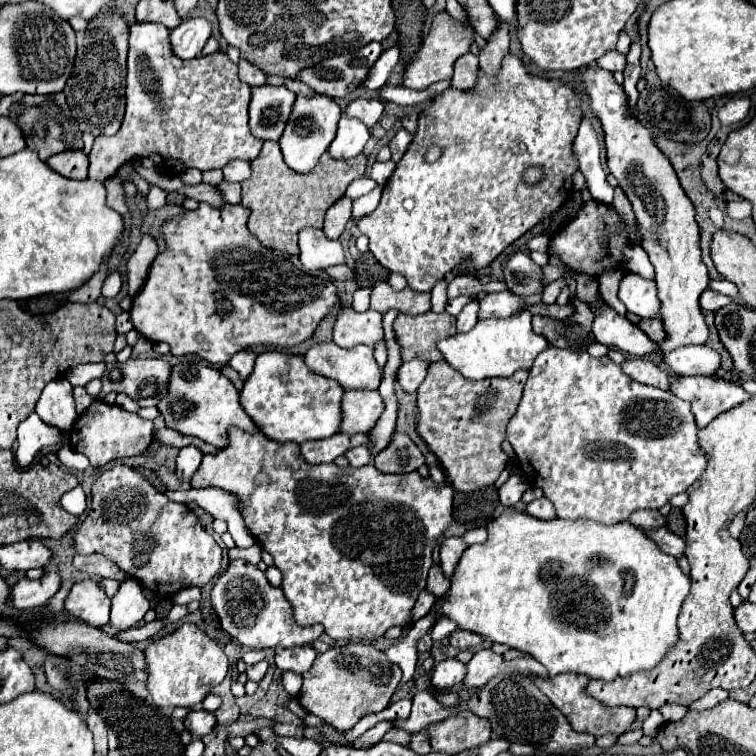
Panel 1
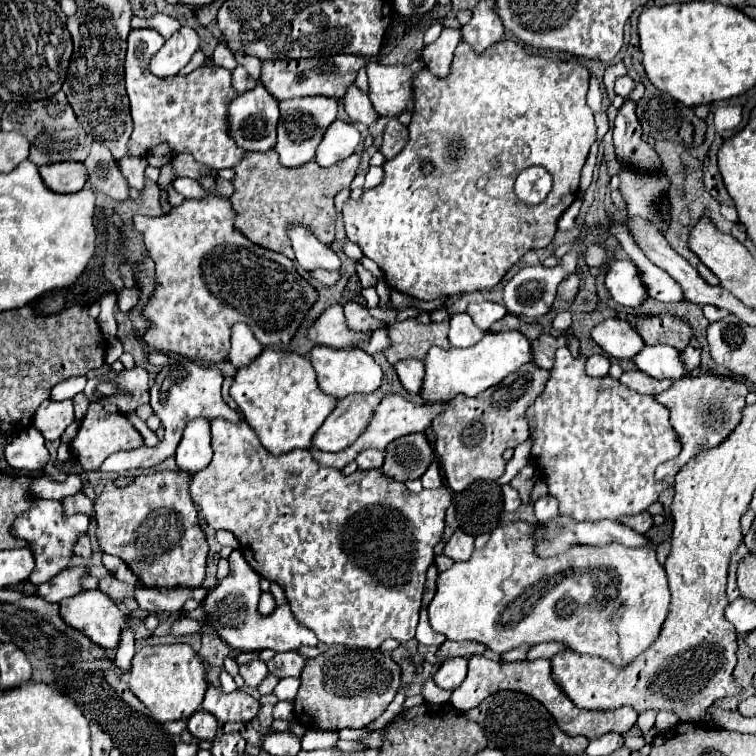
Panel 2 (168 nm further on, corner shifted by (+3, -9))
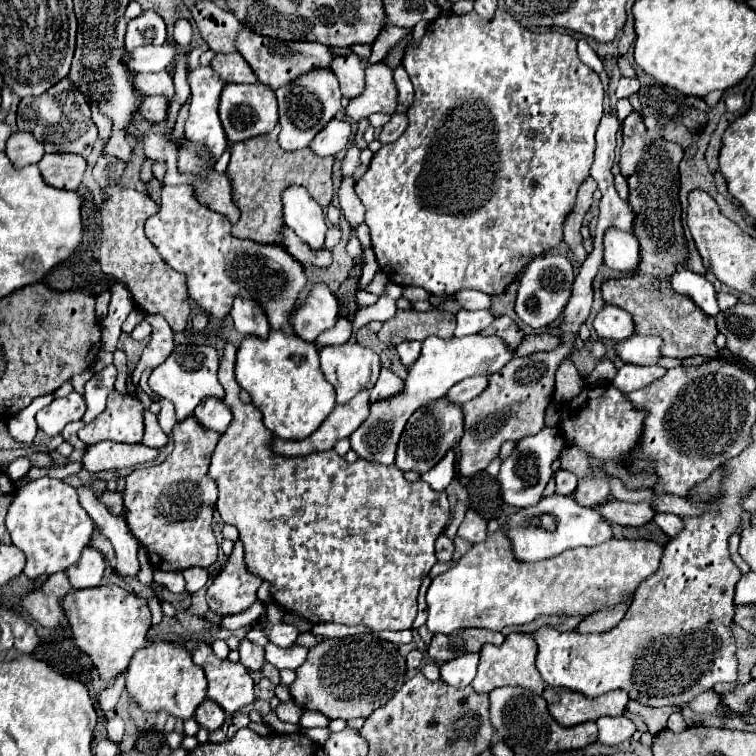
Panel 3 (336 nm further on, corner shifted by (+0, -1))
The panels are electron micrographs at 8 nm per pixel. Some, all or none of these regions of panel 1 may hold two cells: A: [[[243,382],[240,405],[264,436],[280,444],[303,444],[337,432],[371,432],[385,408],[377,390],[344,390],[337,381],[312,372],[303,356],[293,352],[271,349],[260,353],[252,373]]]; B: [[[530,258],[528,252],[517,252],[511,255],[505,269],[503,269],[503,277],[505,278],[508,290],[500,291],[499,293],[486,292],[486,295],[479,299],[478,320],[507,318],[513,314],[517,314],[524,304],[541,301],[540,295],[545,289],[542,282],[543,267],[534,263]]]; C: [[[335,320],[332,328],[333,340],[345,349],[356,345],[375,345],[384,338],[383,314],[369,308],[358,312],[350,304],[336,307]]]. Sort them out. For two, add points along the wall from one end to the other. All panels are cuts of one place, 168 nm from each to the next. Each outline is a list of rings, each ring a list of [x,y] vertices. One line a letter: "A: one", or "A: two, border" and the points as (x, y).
A: two, border (345, 390), (340, 401), (341, 421), (337, 429), (338, 431)
B: two, border (507, 291), (521, 297), (539, 295)
C: one

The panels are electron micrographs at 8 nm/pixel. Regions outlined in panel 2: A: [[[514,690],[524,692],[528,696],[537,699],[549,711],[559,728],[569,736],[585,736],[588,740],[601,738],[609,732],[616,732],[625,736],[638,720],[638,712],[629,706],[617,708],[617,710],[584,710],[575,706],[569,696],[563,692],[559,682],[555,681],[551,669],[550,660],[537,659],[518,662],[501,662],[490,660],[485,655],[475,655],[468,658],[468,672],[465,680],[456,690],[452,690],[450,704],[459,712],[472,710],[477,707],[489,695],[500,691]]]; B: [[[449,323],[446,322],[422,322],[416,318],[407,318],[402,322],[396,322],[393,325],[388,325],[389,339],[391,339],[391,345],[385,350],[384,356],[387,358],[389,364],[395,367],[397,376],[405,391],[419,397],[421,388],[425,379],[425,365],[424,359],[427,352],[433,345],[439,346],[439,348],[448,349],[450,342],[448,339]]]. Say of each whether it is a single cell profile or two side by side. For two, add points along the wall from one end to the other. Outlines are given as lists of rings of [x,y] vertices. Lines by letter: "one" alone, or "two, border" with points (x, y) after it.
A: one
B: two, border (423, 361), (408, 358), (398, 361), (393, 366)

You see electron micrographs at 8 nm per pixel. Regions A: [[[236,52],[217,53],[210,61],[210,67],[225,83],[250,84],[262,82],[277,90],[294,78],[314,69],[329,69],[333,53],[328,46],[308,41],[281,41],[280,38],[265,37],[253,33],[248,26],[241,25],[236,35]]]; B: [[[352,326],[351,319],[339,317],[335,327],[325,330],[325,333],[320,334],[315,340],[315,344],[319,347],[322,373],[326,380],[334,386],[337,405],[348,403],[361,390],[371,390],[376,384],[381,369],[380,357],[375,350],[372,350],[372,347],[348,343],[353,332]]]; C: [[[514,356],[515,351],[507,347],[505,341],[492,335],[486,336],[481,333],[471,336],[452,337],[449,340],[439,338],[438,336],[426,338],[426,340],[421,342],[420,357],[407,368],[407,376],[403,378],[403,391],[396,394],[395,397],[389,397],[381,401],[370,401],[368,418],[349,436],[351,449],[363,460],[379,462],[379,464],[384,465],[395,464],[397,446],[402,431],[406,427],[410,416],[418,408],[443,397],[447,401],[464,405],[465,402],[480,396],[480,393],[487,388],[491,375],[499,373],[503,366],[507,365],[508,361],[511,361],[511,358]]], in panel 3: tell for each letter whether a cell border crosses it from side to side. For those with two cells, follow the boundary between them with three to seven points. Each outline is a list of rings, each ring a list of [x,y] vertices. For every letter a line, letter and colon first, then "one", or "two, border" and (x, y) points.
A: two, border (237, 50), (248, 65), (257, 80)
B: two, border (347, 343), (326, 344), (319, 347)
C: two, border (490, 375), (485, 372), (465, 377), (458, 381), (445, 396)

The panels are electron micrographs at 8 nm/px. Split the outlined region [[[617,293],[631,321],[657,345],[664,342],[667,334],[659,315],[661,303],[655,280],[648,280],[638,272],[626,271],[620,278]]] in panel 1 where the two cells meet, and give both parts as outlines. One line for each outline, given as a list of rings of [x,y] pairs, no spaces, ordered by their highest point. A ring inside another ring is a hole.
[[[626,271],[620,278],[617,293],[621,303],[626,306],[628,315],[643,318],[659,315],[661,303],[655,280],[648,280],[638,272]]]
[[[633,314],[629,315],[631,321],[642,329],[648,338],[652,339],[654,343],[659,345],[659,343],[664,342],[666,339],[666,330],[664,329],[664,322],[660,315],[651,318],[637,317]]]

